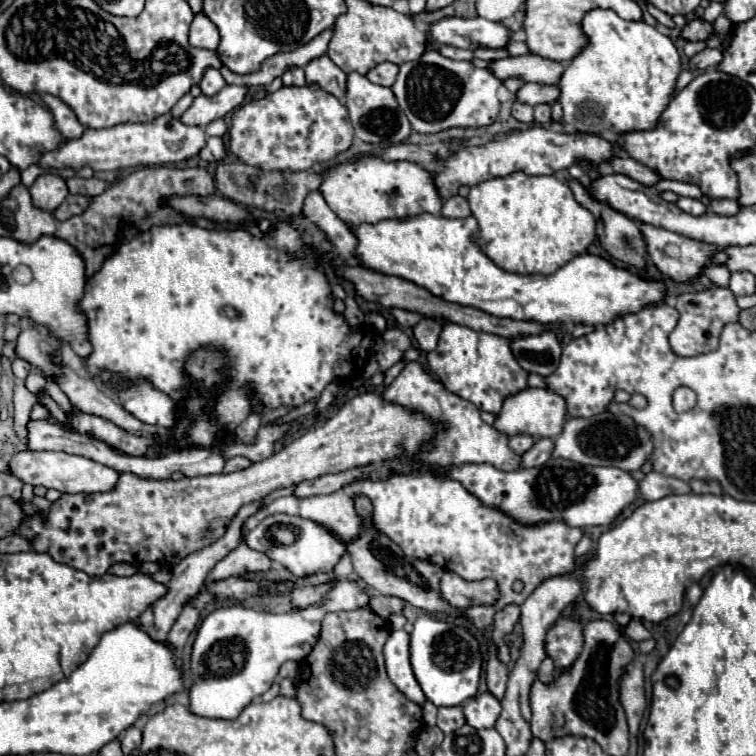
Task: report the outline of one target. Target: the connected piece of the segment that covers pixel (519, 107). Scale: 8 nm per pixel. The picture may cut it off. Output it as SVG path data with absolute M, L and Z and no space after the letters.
M513 103L511 107L511 113L515 119L523 121L523 123L531 123L533 121L533 107L531 105L525 105L525 103Z

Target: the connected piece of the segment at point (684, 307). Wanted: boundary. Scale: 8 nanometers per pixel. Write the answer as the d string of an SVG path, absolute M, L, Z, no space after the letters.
M713 285L711 289L705 291L695 291L695 293L683 293L675 299L675 309L681 313L677 327L669 335L669 343L673 351L681 357L693 357L701 353L715 351L719 347L719 335L721 329L727 323L739 321L739 307L735 301L735 295L729 287L717 287Z

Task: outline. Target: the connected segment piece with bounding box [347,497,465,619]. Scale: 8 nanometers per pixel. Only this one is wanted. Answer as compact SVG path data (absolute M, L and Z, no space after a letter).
M359 497L357 515L363 519L361 531L351 543L347 543L347 551L351 555L353 571L355 571L357 577L361 577L371 589L375 589L383 595L401 597L407 603L411 603L411 605L415 605L415 607L419 607L427 613L445 613L445 615L465 619L463 611L457 609L457 607L451 607L439 593L439 583L441 583L441 575L443 575L441 567L437 567L429 561L405 557L405 553L397 547L397 543L393 543L383 531L379 531L373 525L373 521L371 521L371 501L367 497Z

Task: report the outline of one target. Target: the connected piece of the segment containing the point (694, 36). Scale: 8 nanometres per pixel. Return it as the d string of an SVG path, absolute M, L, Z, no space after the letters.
M693 19L689 21L683 29L681 29L681 37L685 41L701 41L701 39L707 39L713 31L713 25L703 21L703 19Z

